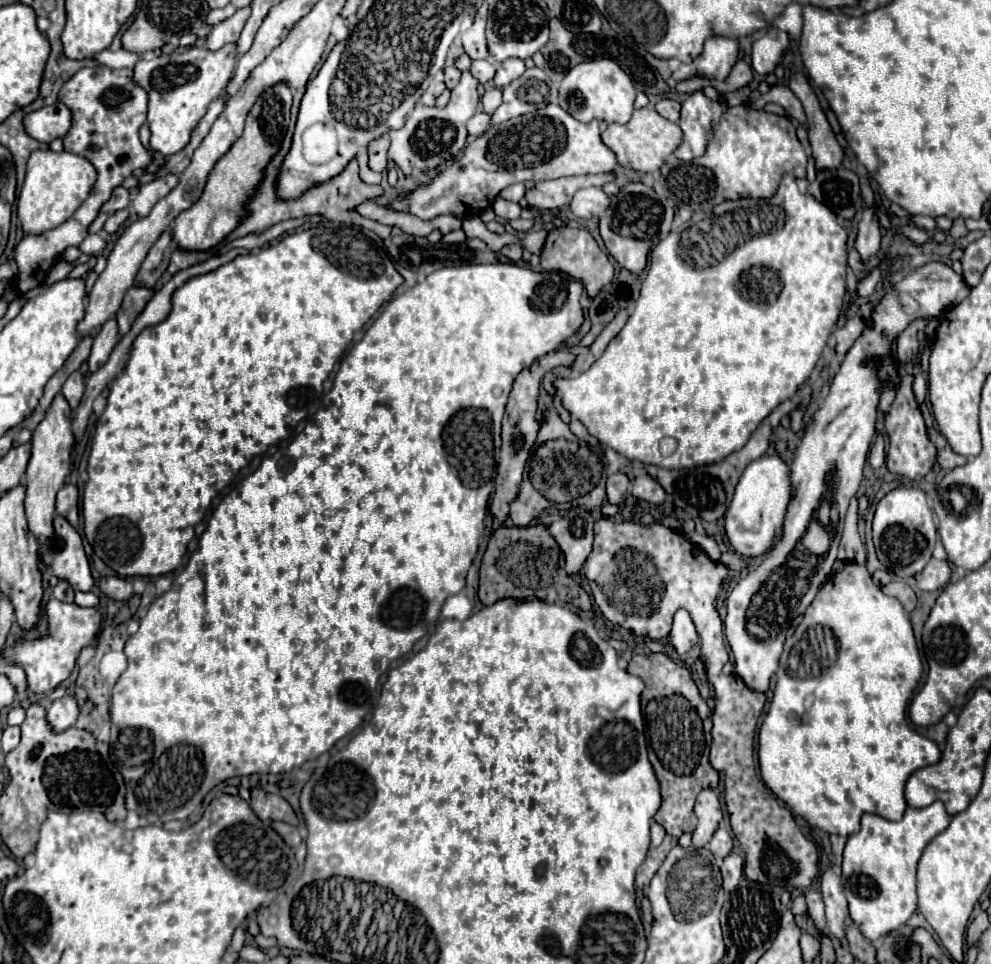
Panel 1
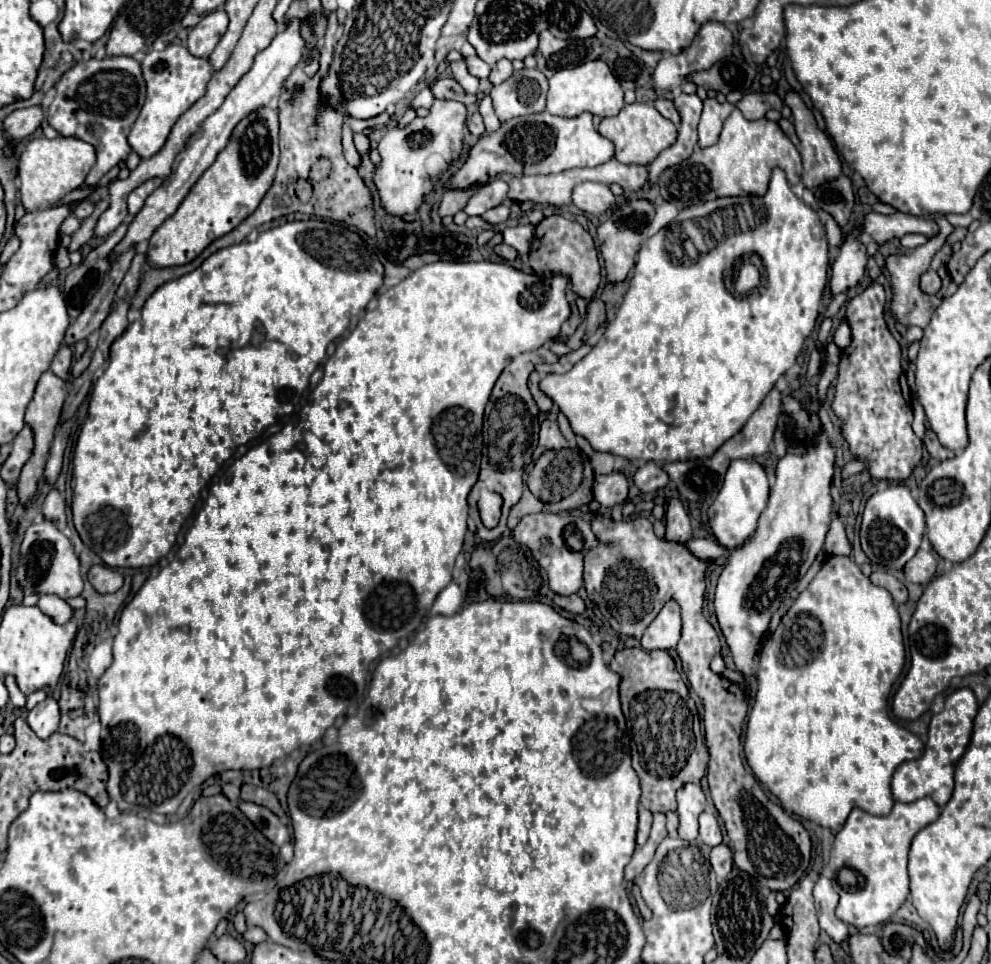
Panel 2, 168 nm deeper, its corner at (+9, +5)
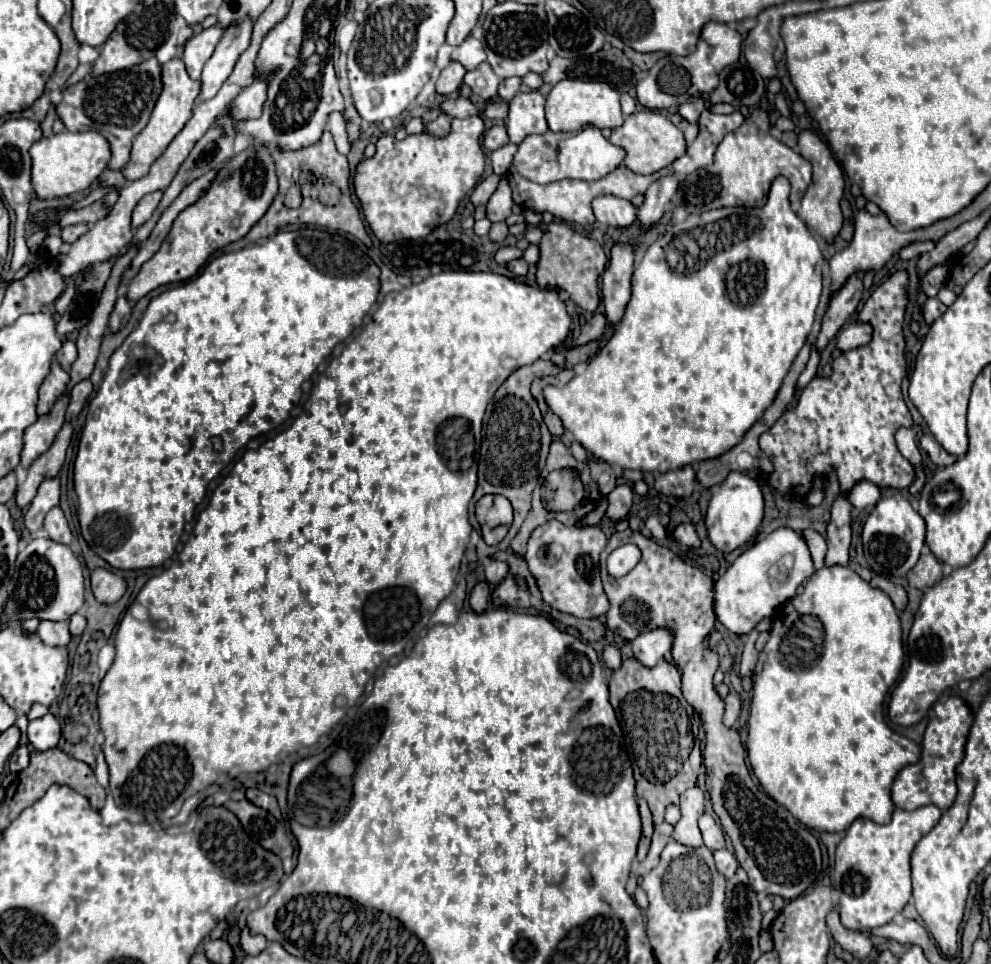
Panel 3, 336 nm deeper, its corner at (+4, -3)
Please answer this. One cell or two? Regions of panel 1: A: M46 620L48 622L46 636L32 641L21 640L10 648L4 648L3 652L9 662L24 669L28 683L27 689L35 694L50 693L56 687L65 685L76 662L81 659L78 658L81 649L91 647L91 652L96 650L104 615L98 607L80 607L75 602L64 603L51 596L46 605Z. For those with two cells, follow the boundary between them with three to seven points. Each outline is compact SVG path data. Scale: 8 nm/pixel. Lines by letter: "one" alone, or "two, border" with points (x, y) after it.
A: one

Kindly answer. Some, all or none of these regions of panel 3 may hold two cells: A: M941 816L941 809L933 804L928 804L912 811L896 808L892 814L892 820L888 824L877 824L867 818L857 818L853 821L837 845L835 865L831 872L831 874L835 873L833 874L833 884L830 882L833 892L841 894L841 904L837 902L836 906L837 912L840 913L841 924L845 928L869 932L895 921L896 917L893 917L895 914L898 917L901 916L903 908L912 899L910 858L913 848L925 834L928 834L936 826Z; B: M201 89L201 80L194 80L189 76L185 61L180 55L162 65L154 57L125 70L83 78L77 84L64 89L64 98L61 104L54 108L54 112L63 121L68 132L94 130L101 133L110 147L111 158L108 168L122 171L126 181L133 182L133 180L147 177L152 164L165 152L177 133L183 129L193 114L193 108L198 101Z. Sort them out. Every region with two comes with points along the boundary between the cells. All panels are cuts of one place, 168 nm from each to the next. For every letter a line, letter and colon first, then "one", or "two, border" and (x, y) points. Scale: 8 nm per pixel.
A: one
B: two, border (162, 65), (158, 97), (145, 125), (131, 142), (129, 158), (122, 170)

